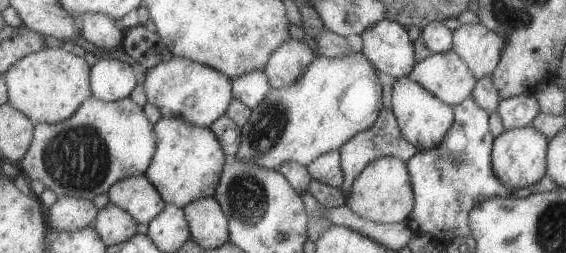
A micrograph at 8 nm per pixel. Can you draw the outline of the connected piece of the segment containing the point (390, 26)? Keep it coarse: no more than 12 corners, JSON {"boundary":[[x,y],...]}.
{"boundary":[[381,19],[360,34],[375,70],[407,77],[414,46],[406,28]]}

